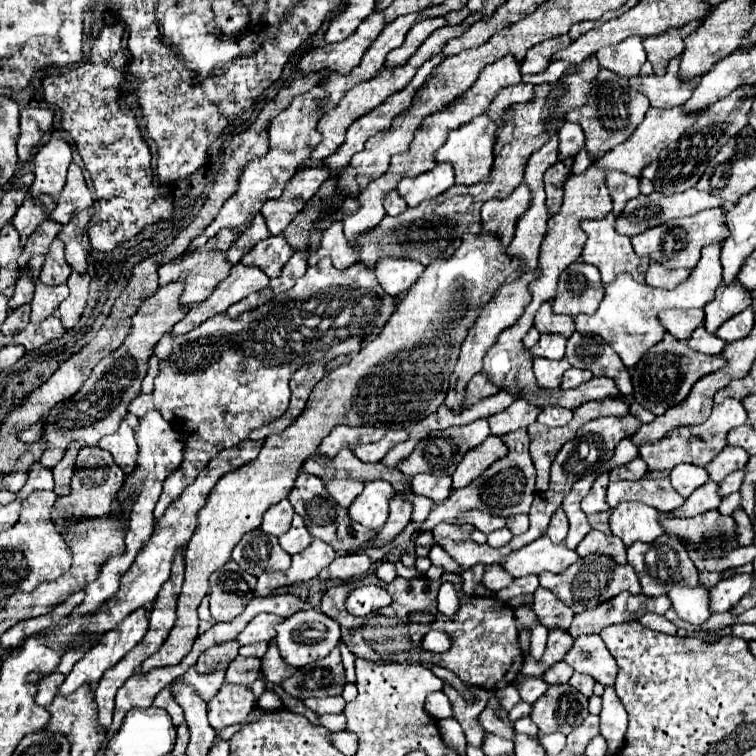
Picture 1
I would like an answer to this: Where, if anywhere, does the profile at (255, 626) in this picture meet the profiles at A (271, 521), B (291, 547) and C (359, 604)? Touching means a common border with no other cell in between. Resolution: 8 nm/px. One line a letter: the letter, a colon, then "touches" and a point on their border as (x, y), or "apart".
A: apart
B: apart
C: apart

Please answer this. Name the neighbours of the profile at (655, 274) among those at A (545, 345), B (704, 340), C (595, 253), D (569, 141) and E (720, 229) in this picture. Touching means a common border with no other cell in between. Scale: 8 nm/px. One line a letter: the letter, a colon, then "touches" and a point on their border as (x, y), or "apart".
A: apart
B: apart
C: touches (646, 271)
D: apart
E: touches (670, 267)

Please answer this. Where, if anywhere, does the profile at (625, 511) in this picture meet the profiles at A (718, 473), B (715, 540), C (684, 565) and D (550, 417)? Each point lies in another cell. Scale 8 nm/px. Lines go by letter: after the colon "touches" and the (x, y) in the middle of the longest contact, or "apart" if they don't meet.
A: apart
B: touches (662, 524)
C: touches (646, 542)
D: apart

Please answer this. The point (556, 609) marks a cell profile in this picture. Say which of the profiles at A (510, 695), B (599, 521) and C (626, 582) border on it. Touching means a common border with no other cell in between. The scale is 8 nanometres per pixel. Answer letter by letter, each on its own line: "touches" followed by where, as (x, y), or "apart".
A: apart
B: apart
C: touches (558, 599)

